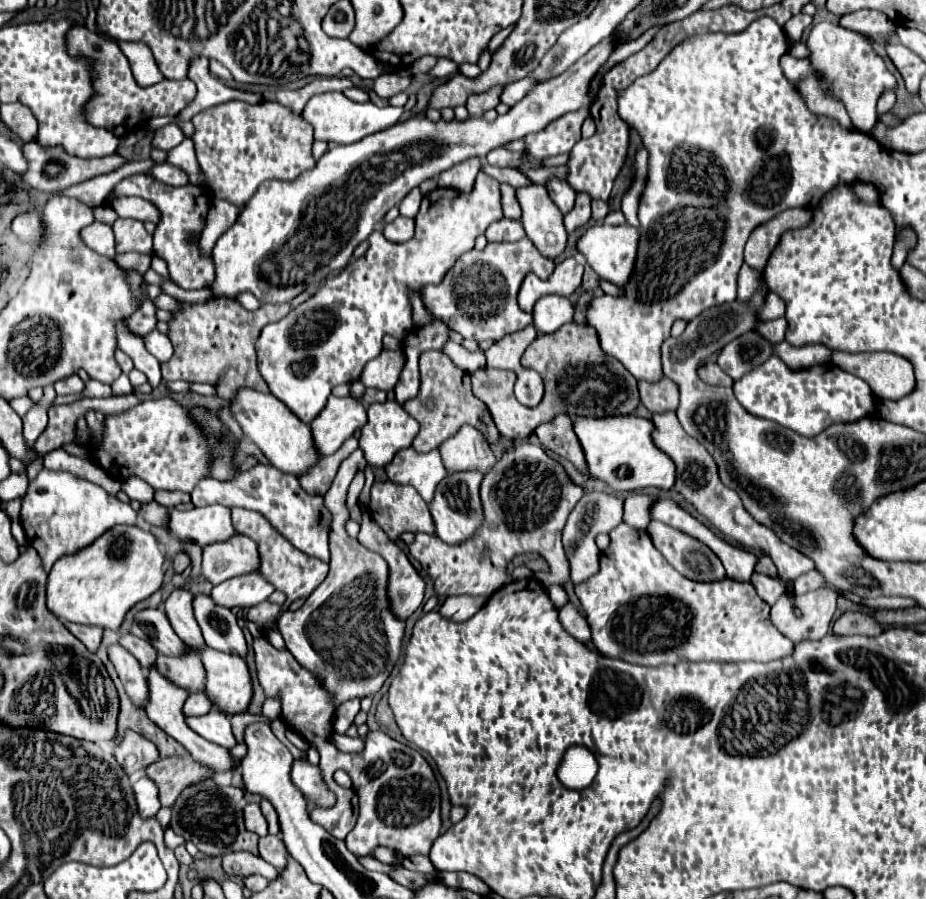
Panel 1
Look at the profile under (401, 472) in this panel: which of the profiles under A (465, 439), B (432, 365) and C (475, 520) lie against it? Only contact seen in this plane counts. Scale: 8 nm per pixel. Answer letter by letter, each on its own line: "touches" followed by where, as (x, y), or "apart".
A: touches (442, 461)
B: touches (423, 452)
C: touches (437, 487)

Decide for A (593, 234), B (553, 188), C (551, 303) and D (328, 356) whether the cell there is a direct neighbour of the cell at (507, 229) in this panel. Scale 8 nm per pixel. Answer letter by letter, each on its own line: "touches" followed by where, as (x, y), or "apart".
A: apart
B: apart
C: apart
D: touches (491, 223)

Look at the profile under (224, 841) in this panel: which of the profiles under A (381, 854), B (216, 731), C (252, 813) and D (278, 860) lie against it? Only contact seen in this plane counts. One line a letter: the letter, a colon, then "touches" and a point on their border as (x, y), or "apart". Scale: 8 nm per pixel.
A: apart
B: apart
C: touches (244, 823)
D: touches (257, 846)

